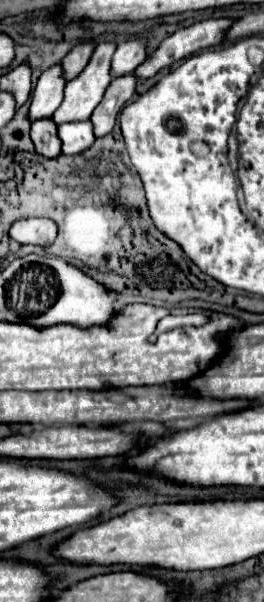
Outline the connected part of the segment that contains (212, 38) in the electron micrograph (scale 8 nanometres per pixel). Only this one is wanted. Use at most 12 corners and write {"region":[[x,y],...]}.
{"region":[[233,20],[177,30],[135,68],[137,80],[223,42]]}

